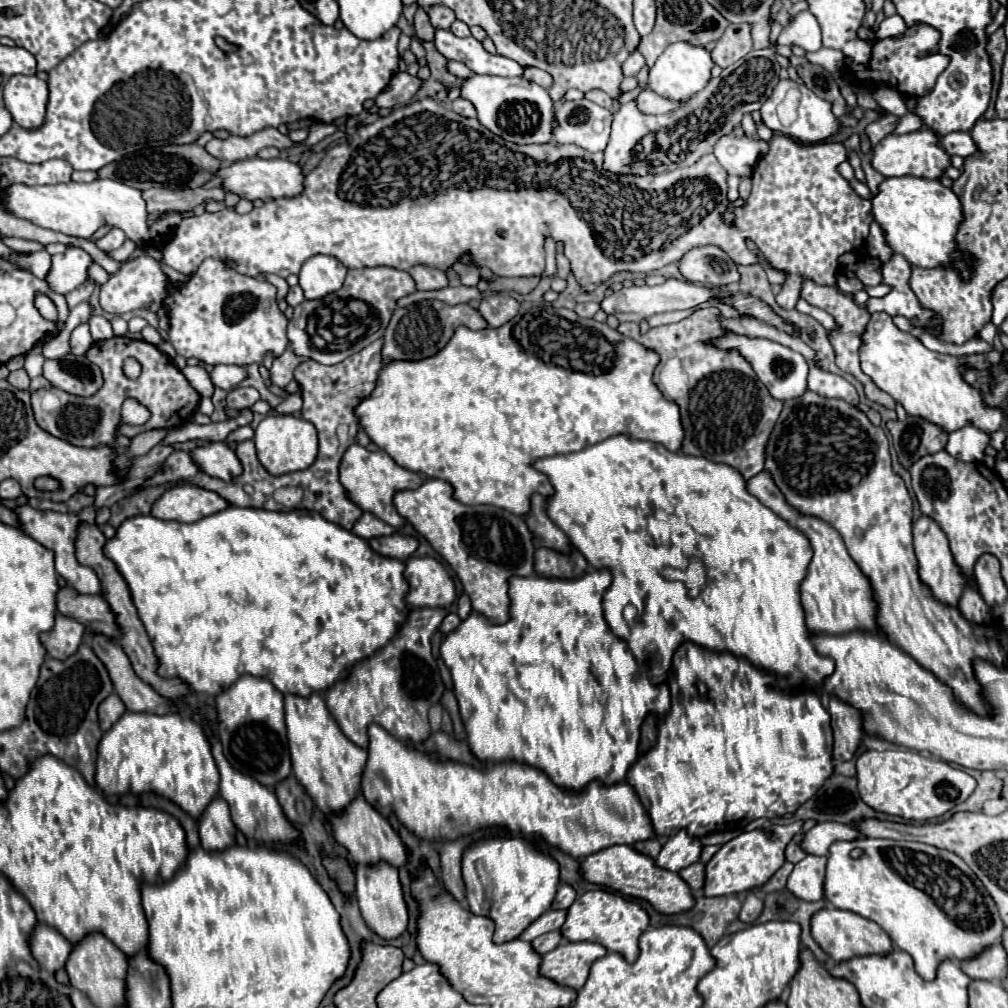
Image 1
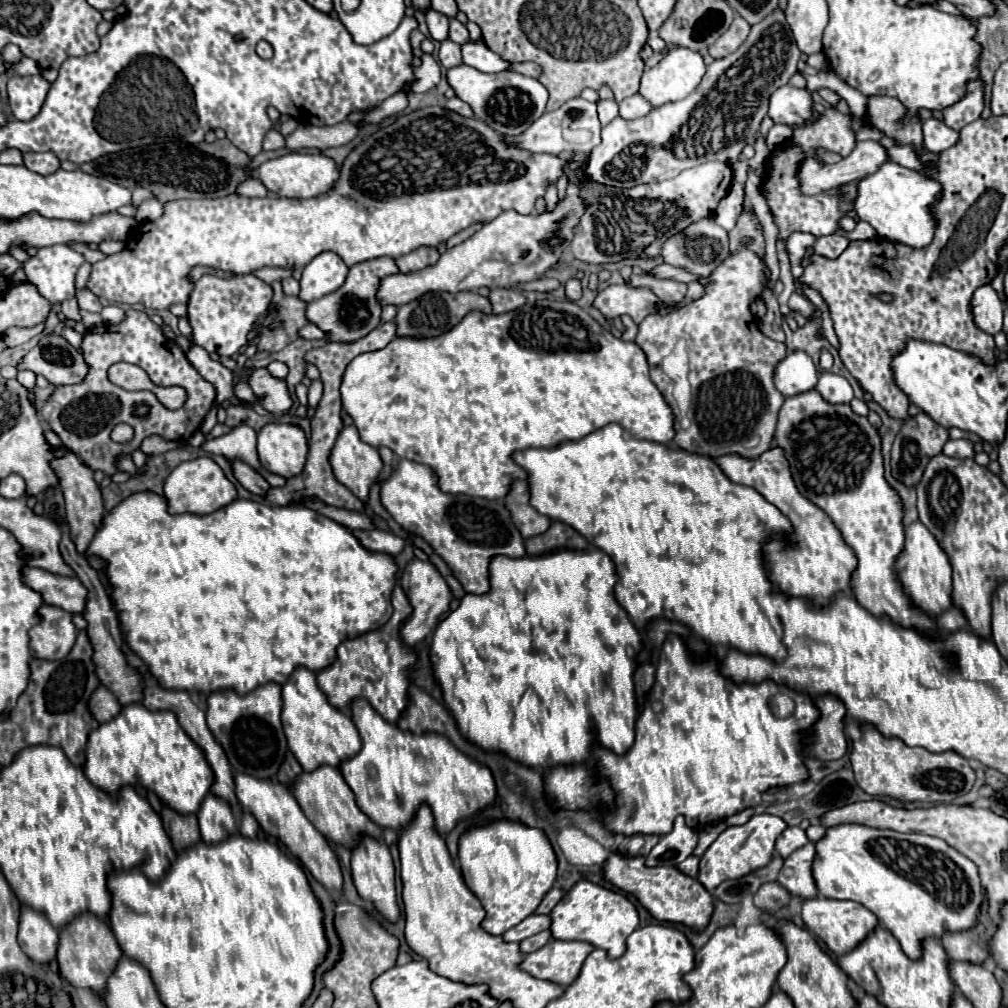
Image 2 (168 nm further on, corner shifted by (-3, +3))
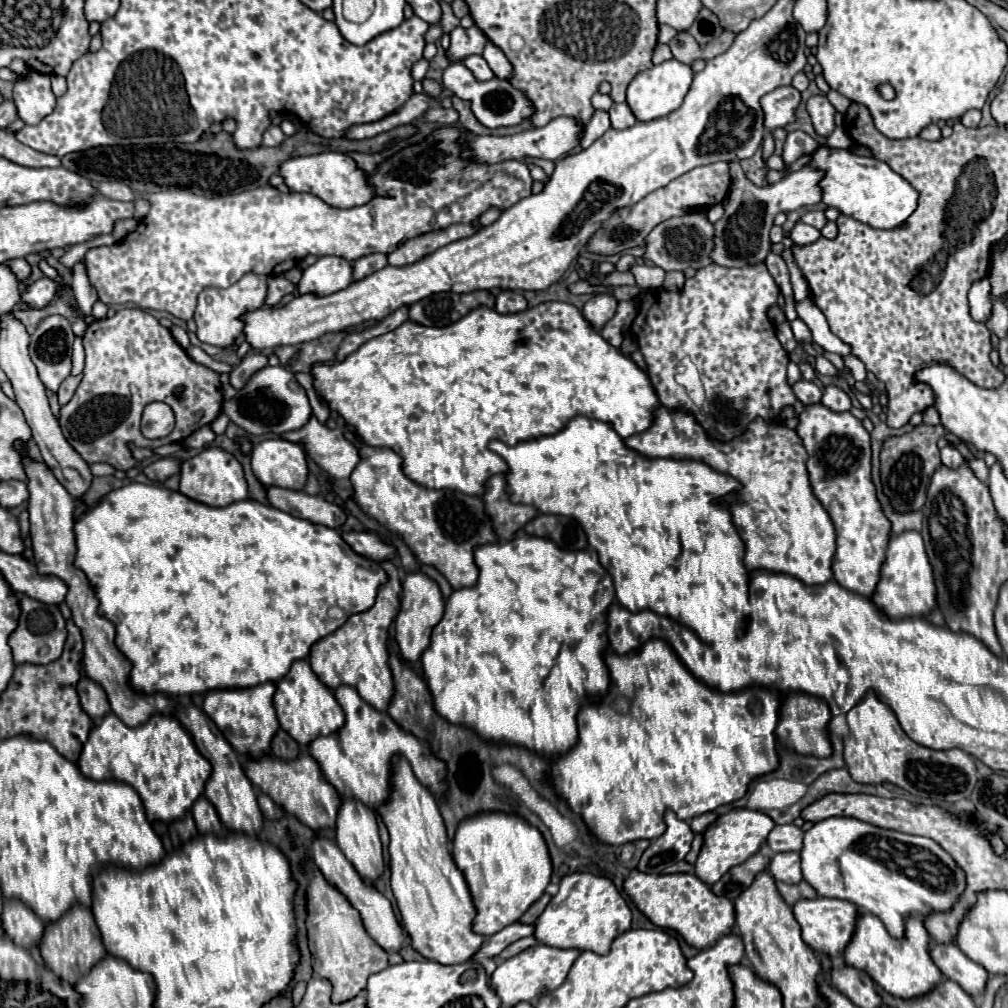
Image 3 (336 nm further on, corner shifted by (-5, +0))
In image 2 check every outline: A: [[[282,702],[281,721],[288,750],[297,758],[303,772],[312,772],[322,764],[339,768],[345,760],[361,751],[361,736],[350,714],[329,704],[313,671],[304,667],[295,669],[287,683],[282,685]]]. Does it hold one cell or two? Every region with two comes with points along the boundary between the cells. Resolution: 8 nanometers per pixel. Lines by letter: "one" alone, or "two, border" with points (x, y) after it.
A: one

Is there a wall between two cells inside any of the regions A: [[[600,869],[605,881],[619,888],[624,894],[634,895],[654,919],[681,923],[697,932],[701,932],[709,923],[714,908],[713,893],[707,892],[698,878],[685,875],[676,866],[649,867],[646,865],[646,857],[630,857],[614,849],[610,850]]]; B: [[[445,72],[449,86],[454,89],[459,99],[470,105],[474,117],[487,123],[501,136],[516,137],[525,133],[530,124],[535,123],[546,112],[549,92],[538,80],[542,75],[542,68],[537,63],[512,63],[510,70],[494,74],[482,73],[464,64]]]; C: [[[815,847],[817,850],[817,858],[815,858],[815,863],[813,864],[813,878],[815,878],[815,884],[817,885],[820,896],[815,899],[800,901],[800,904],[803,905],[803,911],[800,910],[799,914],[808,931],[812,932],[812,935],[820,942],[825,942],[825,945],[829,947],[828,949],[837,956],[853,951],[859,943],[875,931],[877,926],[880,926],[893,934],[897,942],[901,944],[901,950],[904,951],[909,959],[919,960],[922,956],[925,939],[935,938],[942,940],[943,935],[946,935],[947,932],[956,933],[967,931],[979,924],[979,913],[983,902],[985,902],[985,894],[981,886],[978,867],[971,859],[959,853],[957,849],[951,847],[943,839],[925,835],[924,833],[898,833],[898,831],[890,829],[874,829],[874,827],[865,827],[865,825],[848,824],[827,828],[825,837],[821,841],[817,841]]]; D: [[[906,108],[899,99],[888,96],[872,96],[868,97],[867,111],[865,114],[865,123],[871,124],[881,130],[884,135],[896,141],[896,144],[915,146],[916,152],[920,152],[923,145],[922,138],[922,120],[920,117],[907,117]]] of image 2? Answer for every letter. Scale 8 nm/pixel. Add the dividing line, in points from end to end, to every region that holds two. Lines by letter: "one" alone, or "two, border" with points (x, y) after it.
A: one
B: two, border (510, 70), (524, 74), (537, 79)
C: two, border (820, 896), (860, 902), (874, 914), (879, 925)
D: one

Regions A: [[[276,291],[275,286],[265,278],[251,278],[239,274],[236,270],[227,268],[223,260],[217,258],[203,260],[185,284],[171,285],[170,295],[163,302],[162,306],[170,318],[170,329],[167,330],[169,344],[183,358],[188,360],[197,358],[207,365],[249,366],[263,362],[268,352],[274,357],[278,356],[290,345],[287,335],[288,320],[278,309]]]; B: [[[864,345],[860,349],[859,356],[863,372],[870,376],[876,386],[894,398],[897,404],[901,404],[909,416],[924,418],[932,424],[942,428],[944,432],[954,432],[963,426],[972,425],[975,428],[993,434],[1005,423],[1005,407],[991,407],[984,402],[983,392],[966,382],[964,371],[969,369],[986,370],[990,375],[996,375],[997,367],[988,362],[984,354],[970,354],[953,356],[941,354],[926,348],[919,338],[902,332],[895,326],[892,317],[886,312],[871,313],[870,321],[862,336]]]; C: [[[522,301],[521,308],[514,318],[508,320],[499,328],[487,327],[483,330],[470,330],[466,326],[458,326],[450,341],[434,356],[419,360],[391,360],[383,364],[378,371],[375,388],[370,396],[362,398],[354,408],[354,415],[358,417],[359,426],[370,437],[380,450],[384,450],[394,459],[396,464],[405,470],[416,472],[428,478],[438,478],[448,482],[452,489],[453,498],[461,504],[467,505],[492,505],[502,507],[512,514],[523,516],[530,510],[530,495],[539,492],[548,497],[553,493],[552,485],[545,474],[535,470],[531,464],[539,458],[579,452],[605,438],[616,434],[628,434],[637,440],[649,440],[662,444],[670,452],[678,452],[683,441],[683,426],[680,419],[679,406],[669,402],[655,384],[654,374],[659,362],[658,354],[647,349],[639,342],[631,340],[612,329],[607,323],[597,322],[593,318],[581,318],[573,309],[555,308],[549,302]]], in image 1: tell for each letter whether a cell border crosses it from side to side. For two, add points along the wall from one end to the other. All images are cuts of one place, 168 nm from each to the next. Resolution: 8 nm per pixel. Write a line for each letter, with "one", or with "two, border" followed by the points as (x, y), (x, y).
A: one
B: one
C: one

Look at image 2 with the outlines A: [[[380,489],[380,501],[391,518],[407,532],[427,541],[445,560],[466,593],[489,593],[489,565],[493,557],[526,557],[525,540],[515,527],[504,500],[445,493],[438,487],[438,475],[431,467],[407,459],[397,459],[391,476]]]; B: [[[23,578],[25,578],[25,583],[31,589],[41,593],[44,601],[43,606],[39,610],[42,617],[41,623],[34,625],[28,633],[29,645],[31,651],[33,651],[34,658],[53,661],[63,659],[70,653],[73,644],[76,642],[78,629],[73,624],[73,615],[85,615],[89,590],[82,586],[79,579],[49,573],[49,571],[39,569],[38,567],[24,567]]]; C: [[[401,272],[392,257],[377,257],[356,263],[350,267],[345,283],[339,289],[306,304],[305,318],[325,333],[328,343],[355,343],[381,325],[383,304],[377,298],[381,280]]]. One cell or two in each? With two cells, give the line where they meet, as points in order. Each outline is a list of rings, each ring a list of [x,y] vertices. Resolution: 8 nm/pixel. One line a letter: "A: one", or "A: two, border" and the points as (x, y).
A: one
B: two, border (44, 604), (59, 606), (73, 614)
C: one

